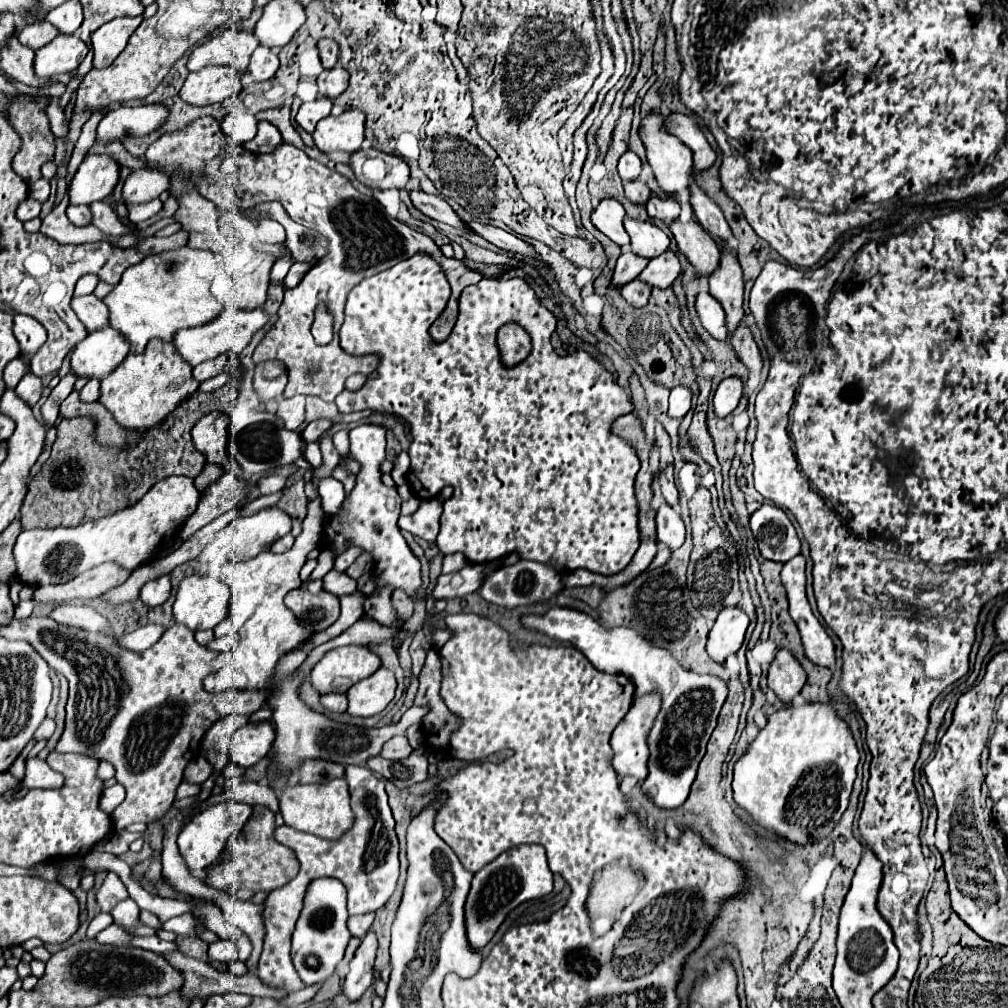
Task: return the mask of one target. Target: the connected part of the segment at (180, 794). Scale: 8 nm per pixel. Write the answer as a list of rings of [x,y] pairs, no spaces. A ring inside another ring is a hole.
[[[181,782],[181,784],[179,784],[179,788],[177,788],[175,798],[177,798],[177,800],[181,800],[181,798],[187,798],[187,796],[195,796],[195,794],[199,794],[199,790],[201,790],[201,786],[199,786],[199,784]]]

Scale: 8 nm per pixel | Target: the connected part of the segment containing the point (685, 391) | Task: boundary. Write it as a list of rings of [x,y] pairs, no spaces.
[[[677,386],[671,390],[669,396],[669,416],[683,418],[691,408],[691,390],[685,386]]]

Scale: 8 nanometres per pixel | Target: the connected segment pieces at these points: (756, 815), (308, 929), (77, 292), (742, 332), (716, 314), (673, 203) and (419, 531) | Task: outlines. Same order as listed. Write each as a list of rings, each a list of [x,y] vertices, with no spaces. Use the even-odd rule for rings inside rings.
[[[829,704],[781,708],[737,760],[733,798],[761,828],[807,846],[817,836],[827,838],[847,810],[857,762],[859,750],[853,734]]]
[[[317,878],[309,884],[303,910],[293,932],[291,958],[301,976],[301,980],[311,984],[321,984],[333,976],[335,966],[341,962],[351,934],[347,928],[347,890],[337,878]]]
[[[94,274],[82,276],[75,285],[74,296],[84,296],[93,293],[97,282],[99,282],[99,278]]]
[[[741,324],[733,334],[731,334],[731,344],[735,348],[737,358],[749,368],[749,372],[759,374],[761,372],[761,354],[759,348],[745,324]]]
[[[699,292],[695,300],[695,310],[697,316],[703,324],[703,328],[717,340],[727,340],[727,328],[725,328],[725,312],[721,304],[709,294],[709,292]]]
[[[651,196],[651,202],[647,202],[647,212],[649,218],[661,220],[665,224],[671,224],[673,220],[679,218],[679,202],[675,198],[657,198]]]
[[[435,498],[423,500],[413,514],[403,516],[403,530],[411,532],[413,536],[433,542],[439,532],[437,528],[439,518],[441,518],[441,502],[437,502]]]

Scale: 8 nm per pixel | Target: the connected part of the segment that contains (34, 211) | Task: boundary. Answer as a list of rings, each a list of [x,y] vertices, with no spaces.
[[[27,198],[27,200],[23,200],[23,202],[19,204],[16,210],[16,216],[24,223],[27,220],[38,217],[41,207],[42,203],[37,202],[37,200],[31,200],[31,198]]]

